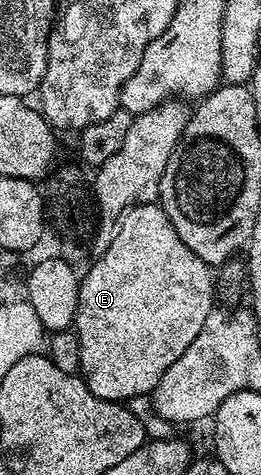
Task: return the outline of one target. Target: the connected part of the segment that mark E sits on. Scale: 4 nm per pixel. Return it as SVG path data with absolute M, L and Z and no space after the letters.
M156 202L132 207L120 219L110 248L95 261L88 275L80 278L74 323L74 333L81 348L79 373L94 396L124 404L129 401L127 398L151 395L166 368L194 344L194 336L202 332L206 316L214 309L214 274L207 262L182 244L182 236L174 232L174 224L170 224L166 212Z

